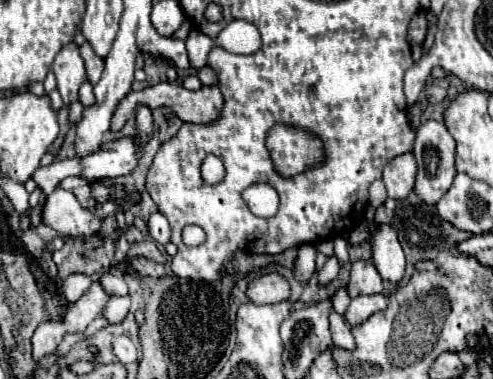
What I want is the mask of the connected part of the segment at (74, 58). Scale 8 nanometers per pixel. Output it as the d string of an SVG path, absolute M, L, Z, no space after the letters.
M68 43L64 45L64 49L60 49L60 53L54 59L52 71L56 75L58 91L62 95L64 105L68 107L70 103L78 101L78 89L88 79L86 79L86 67L78 53L76 43Z

